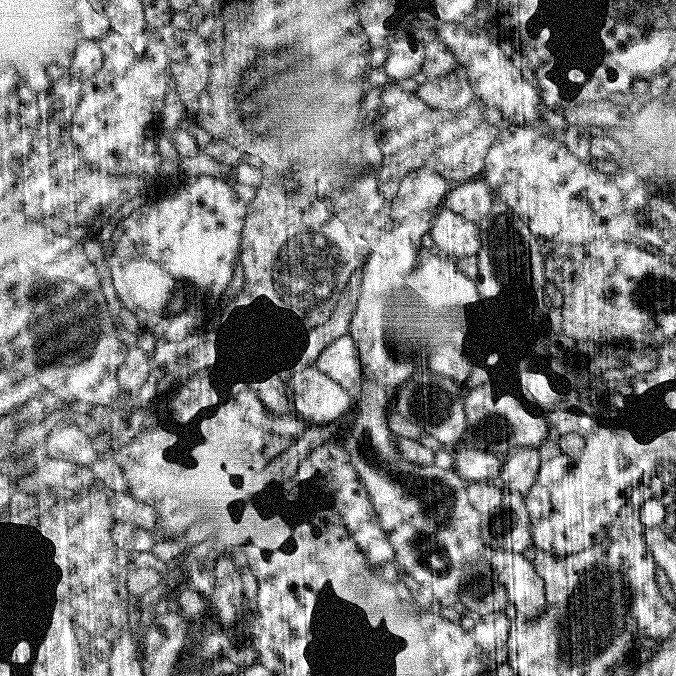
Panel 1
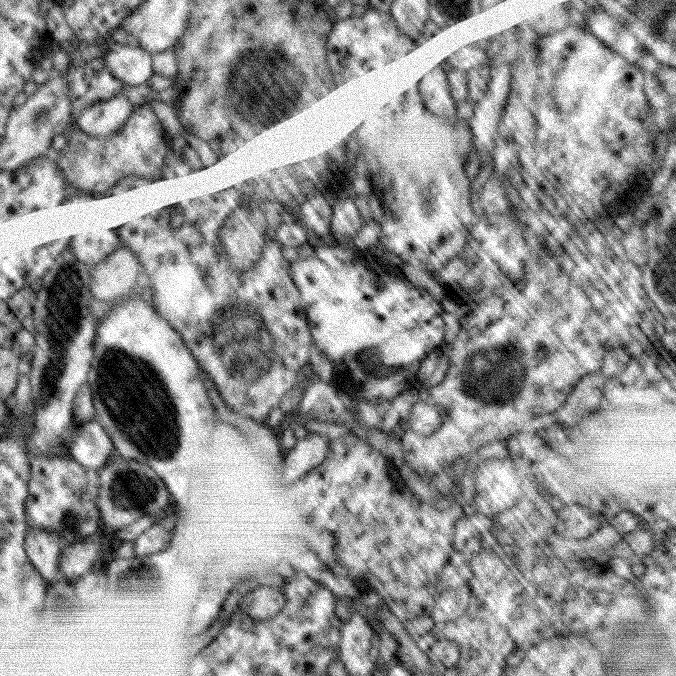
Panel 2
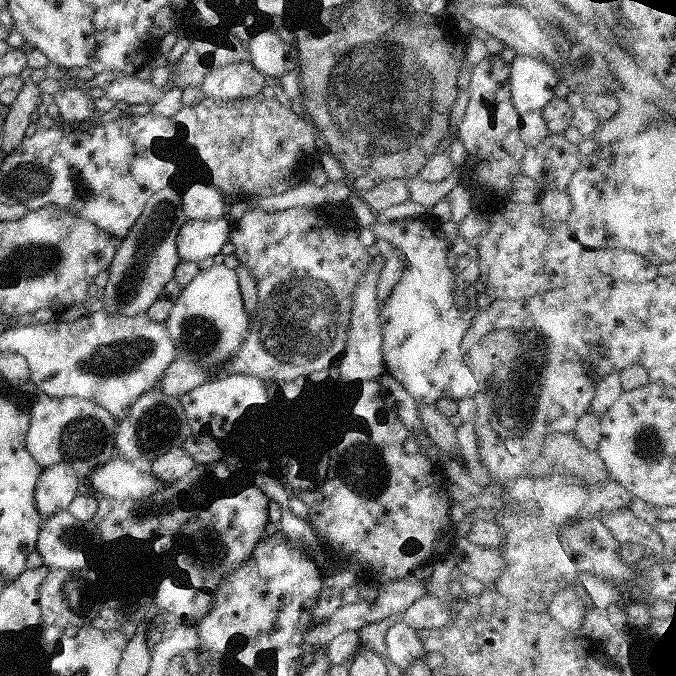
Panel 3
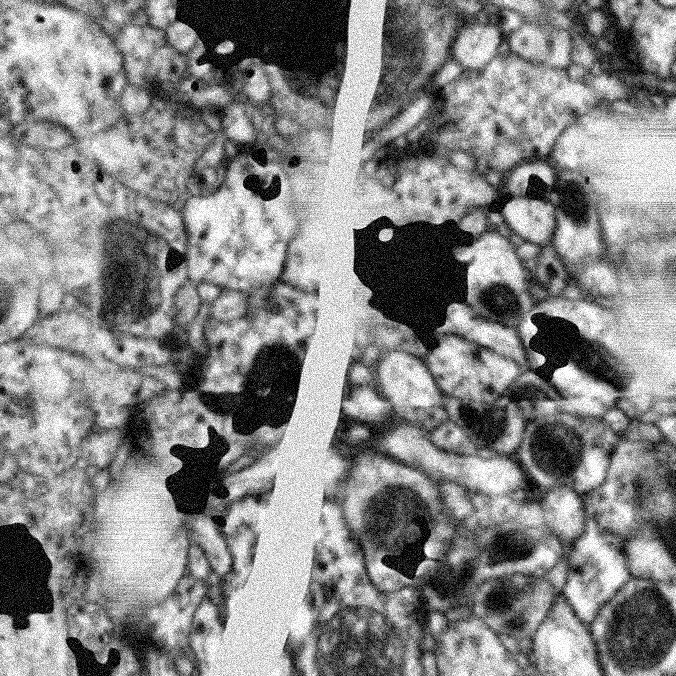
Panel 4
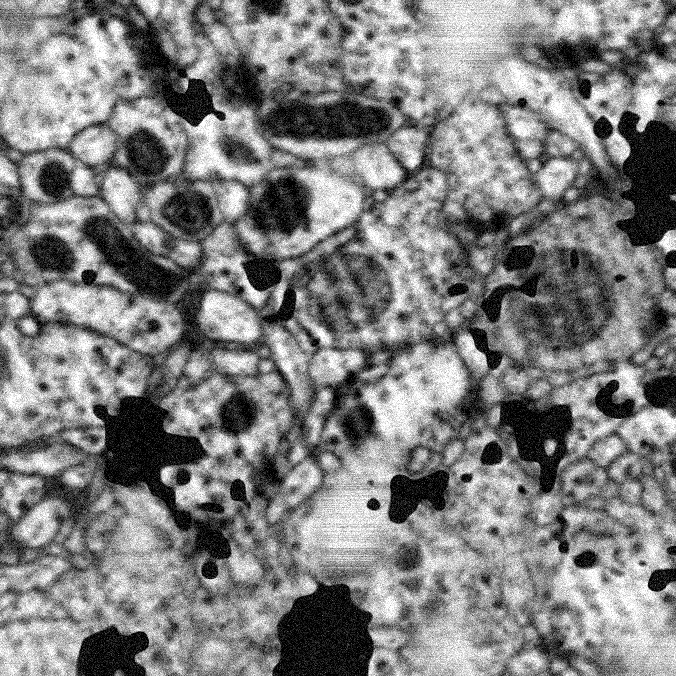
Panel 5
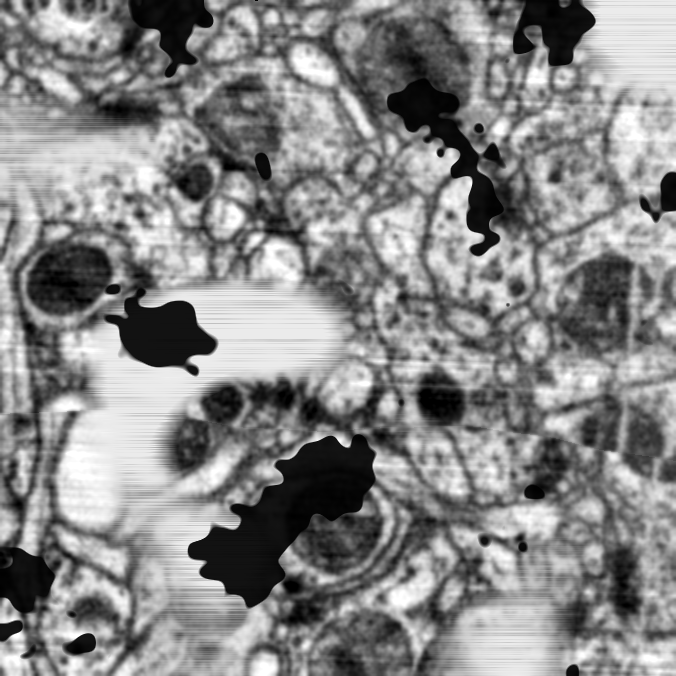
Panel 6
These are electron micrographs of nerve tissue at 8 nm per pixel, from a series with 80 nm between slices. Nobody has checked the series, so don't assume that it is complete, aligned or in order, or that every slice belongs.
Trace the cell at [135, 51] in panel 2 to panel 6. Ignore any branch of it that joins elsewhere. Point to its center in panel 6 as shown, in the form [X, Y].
[307, 58]

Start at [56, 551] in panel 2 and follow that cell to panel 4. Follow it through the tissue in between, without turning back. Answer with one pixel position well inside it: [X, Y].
[563, 508]

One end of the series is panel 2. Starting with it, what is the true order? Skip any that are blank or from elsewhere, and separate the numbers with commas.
2, 1, 5, 3, 4, 6

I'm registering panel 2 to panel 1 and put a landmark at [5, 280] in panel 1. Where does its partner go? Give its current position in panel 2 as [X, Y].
[546, 327]

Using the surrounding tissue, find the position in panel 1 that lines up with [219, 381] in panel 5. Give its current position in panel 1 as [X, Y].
[258, 419]

